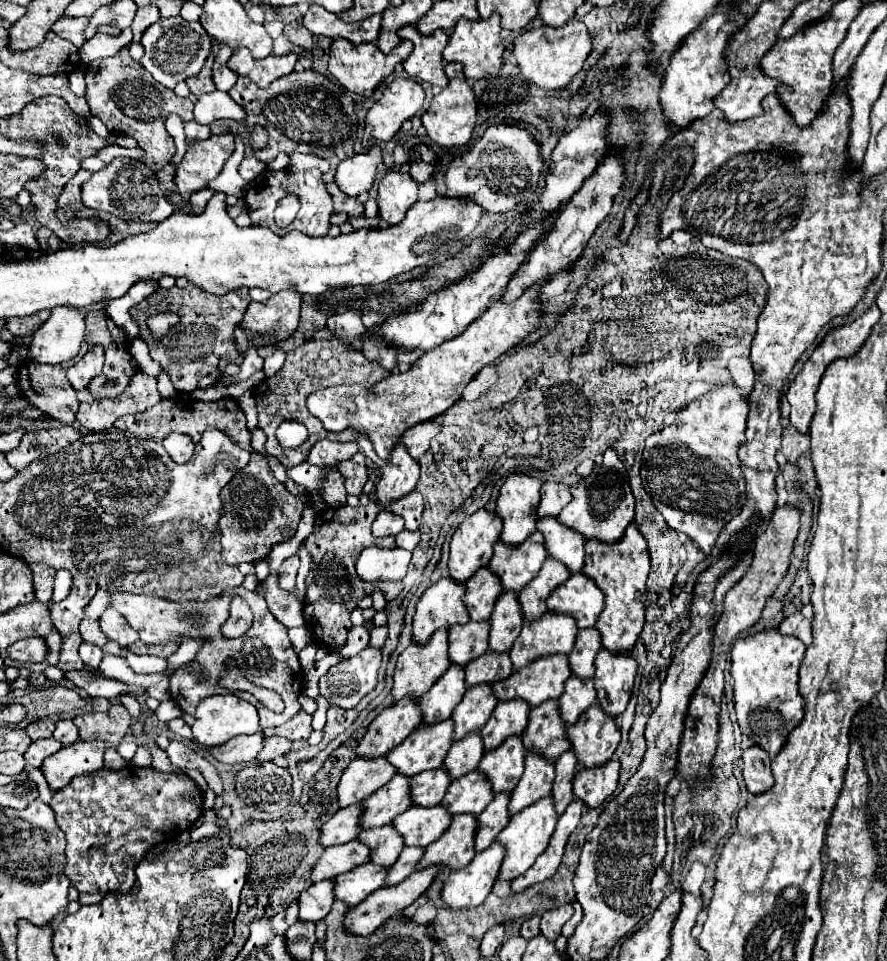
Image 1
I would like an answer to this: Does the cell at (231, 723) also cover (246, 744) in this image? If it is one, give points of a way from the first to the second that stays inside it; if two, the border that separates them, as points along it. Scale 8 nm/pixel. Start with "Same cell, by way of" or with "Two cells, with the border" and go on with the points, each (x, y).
Two cells, with the border (208, 748), (224, 745), (227, 741), (233, 740), (233, 737), (252, 735), (261, 731)

